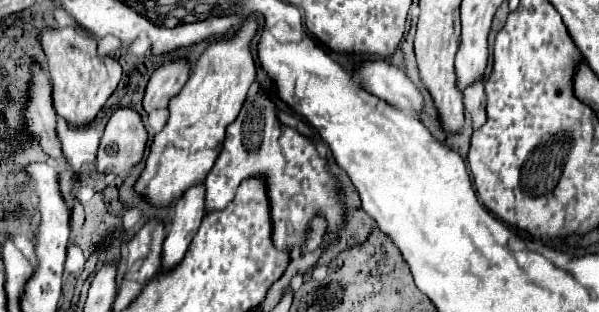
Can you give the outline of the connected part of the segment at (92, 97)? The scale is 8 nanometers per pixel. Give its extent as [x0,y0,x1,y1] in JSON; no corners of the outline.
[41,27,121,129]

